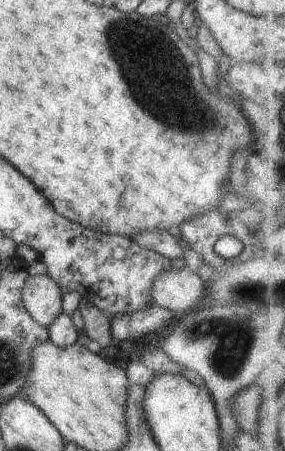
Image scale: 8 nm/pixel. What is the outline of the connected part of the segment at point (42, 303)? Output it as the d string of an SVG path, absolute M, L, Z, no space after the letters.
M47 274L29 277L22 287L22 301L34 321L46 327L63 311L62 291Z

